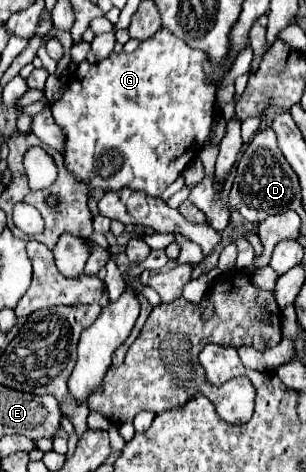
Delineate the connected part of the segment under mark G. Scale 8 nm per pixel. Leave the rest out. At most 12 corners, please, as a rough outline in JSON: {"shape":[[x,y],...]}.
{"shape":[[161,27],[49,105],[89,189],[159,197],[203,149],[205,53]]}

